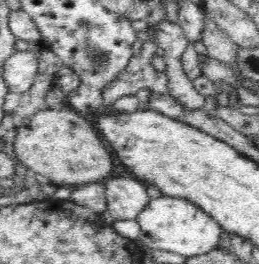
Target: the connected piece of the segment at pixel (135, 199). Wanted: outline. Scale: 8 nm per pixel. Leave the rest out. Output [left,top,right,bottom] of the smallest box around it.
[103,176,151,221]

